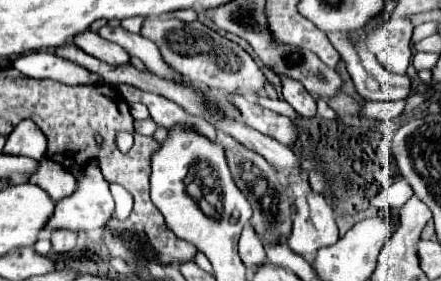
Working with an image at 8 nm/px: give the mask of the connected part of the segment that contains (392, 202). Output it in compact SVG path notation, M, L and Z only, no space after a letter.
M398 179L394 181L392 185L384 187L376 197L372 197L372 205L378 207L378 209L390 209L390 211L396 211L400 209L410 197L412 197L412 187L404 181L404 179Z

